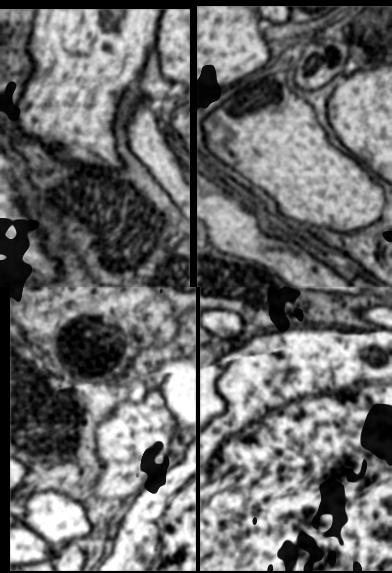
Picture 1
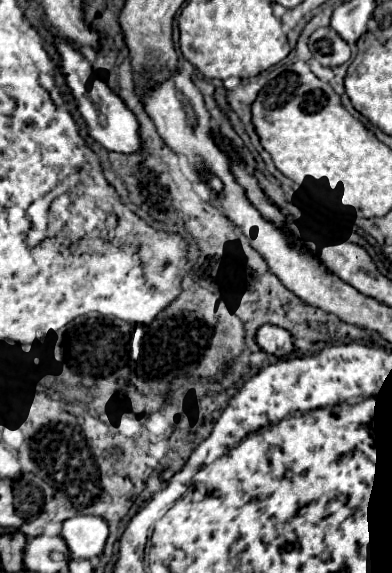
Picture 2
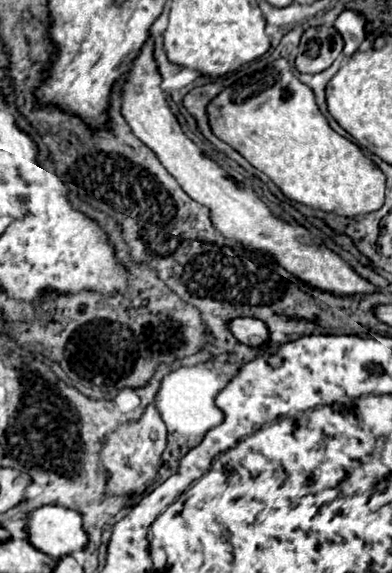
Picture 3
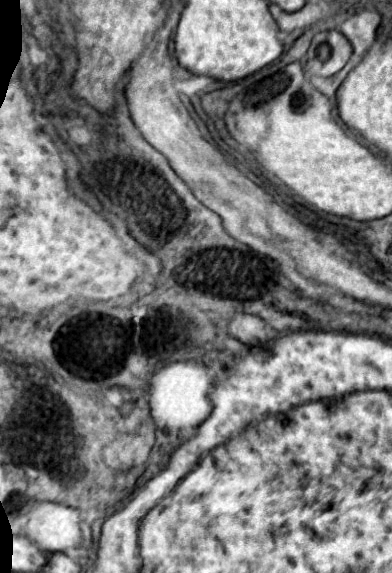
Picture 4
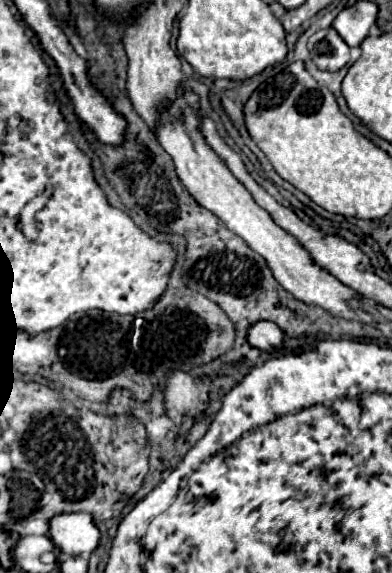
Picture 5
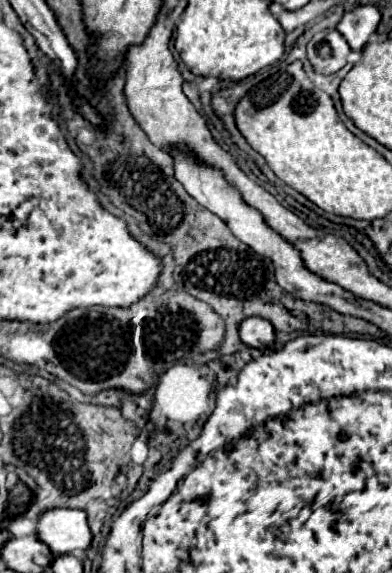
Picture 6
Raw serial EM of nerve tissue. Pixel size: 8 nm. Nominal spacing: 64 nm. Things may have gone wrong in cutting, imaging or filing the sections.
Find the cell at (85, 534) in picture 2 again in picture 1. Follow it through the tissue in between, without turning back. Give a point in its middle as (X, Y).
(58, 520)

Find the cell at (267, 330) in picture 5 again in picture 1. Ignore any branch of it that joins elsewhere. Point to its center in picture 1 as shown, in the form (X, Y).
(226, 325)

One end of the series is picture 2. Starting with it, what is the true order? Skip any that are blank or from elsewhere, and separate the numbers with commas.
2, 5, 6, 4, 3, 1

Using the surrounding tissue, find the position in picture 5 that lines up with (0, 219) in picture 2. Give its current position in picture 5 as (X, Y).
(0, 219)

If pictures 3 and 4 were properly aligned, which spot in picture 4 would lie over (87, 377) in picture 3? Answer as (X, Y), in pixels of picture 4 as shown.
(77, 372)

